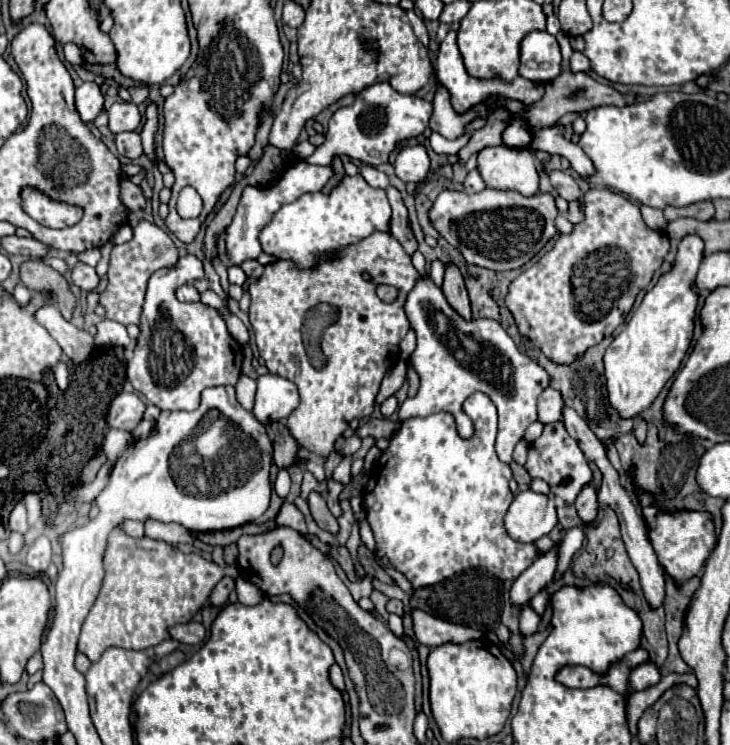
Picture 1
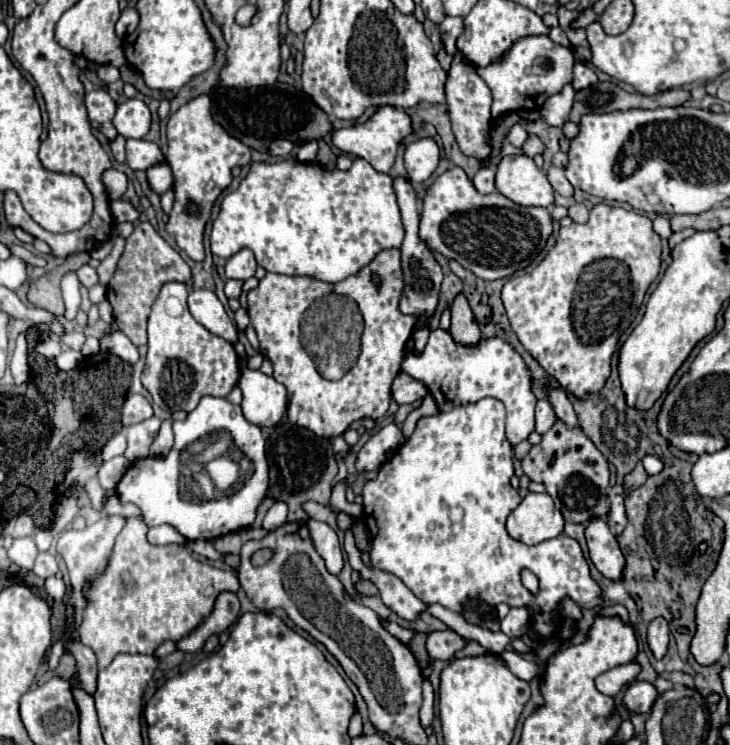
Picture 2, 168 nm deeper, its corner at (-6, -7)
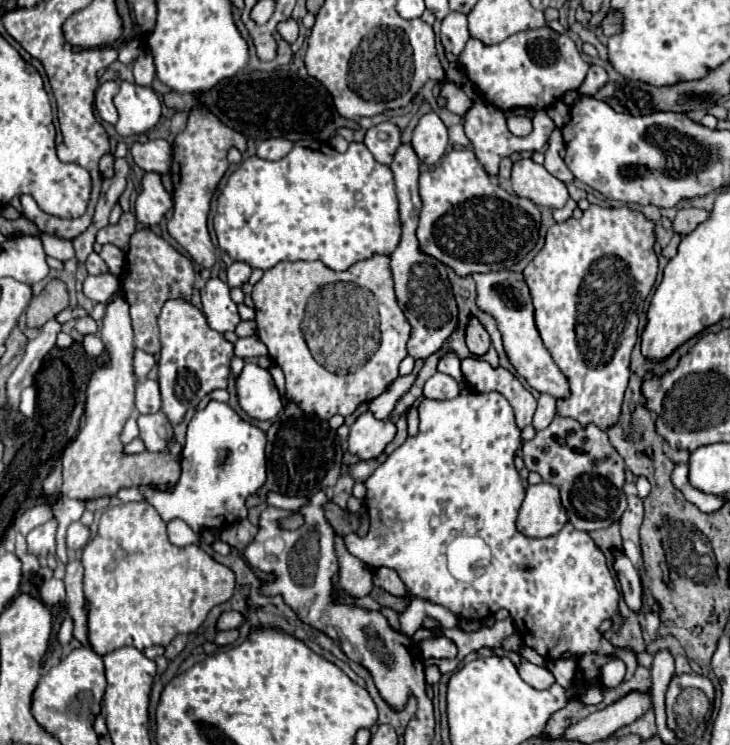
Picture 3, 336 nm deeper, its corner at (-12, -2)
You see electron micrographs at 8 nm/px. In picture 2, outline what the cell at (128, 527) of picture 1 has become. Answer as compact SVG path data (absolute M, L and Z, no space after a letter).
M158 525L158 527L150 527L148 529L148 541L152 545L168 545L168 543L186 543L186 539L176 533L170 525Z

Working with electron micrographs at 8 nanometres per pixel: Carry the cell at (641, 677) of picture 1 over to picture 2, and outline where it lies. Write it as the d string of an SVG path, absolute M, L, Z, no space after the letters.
M634 681L624 693L624 705L630 711L644 713L644 711L648 711L654 705L656 697L658 697L658 691L656 691L656 687L652 683L648 683L648 681Z

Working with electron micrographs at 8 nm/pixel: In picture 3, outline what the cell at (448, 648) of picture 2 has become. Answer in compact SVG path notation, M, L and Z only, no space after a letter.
M446 636L440 638L430 638L420 642L420 652L424 658L456 658L456 644L448 640Z

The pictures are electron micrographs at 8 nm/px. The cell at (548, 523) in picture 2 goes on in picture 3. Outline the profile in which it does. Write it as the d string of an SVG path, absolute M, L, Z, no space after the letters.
M540 482L526 488L526 498L518 516L518 530L530 538L546 538L562 530L568 522L566 510L560 504L556 486Z

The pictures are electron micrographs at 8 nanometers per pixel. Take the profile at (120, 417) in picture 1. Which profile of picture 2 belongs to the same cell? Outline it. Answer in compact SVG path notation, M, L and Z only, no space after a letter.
M132 395L122 407L122 425L130 427L152 417L152 405L142 395Z

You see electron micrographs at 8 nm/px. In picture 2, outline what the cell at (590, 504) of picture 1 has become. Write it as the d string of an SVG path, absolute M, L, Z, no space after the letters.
M590 519L586 525L586 541L590 549L590 559L596 569L608 579L620 579L624 569L624 555L616 543L614 533L602 519Z

